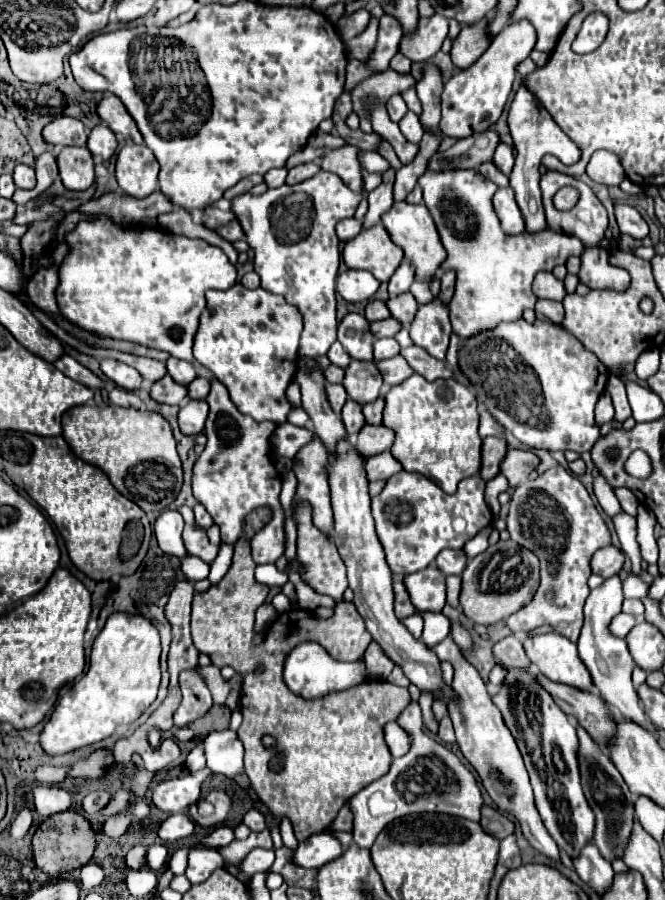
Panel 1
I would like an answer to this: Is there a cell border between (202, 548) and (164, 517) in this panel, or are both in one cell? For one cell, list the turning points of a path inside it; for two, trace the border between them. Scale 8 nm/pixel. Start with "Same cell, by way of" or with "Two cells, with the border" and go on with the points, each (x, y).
Two cells, with the border (185, 525), (182, 533), (182, 539), (188, 554)

